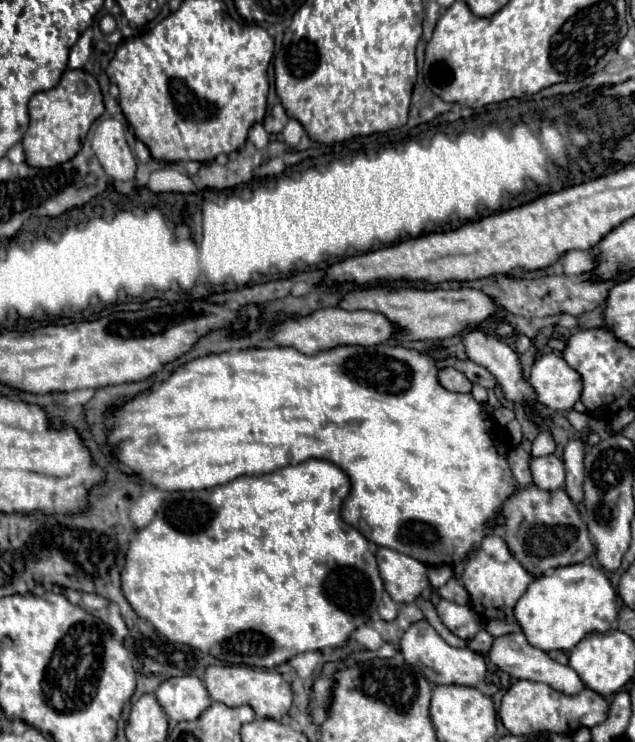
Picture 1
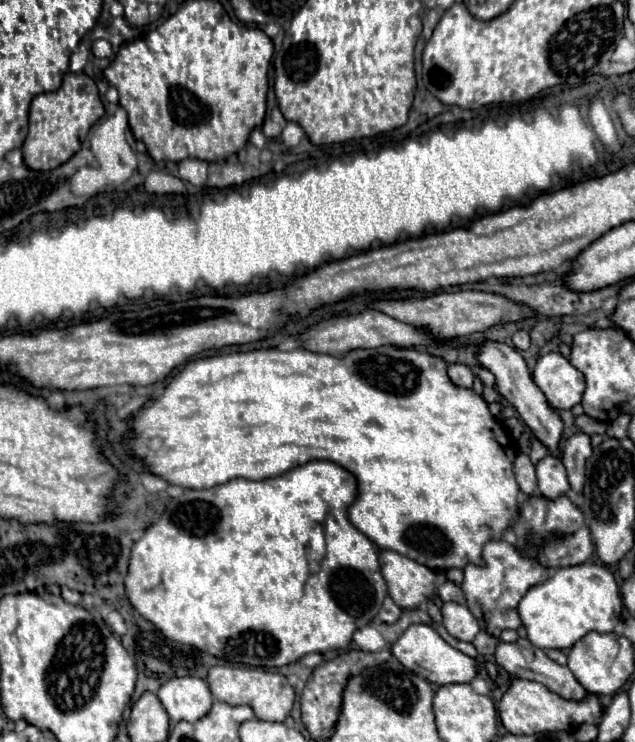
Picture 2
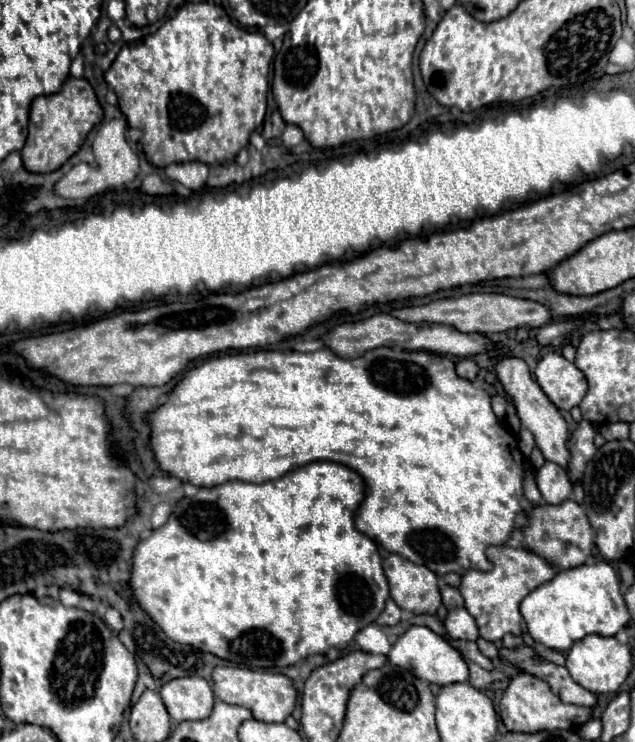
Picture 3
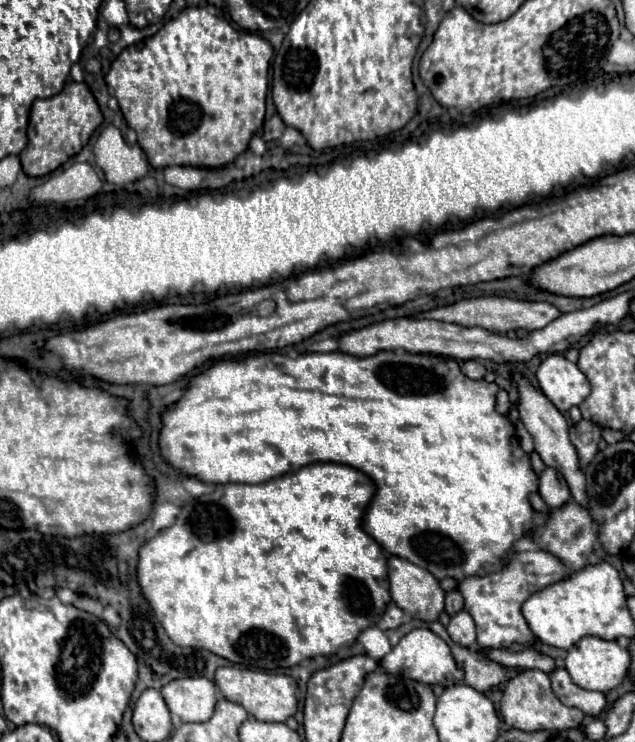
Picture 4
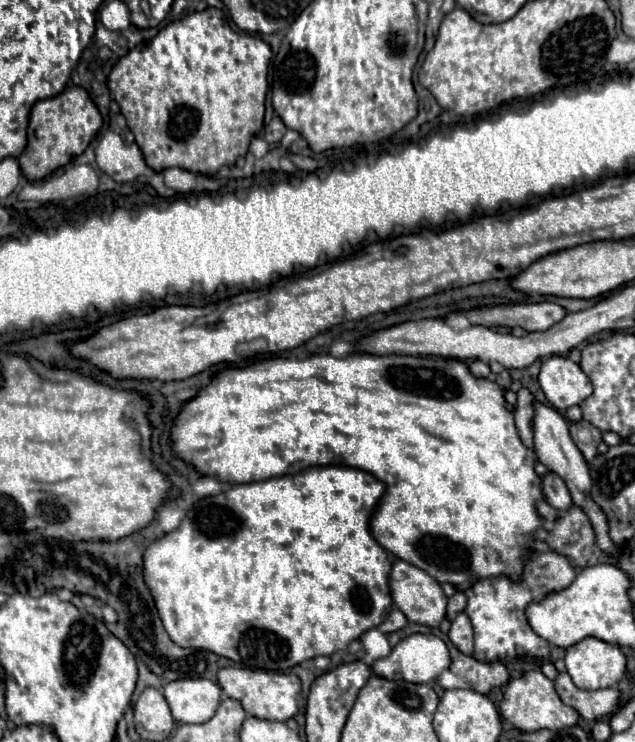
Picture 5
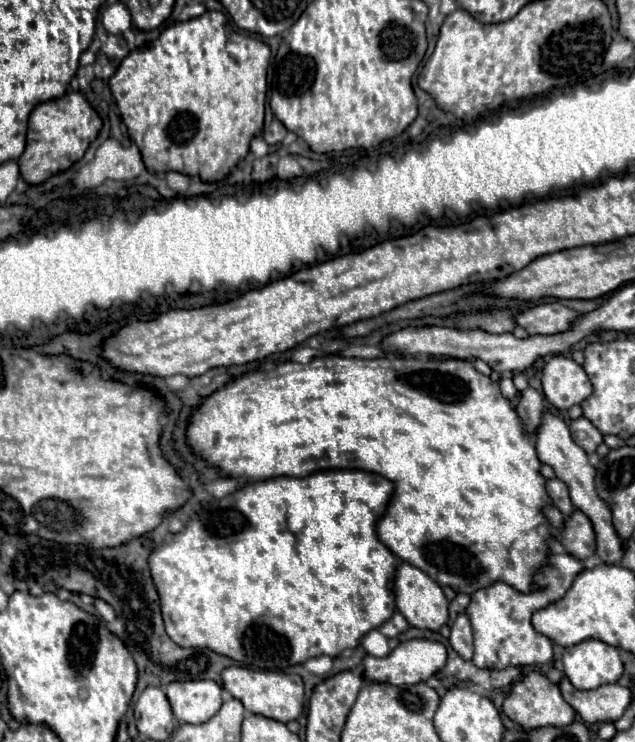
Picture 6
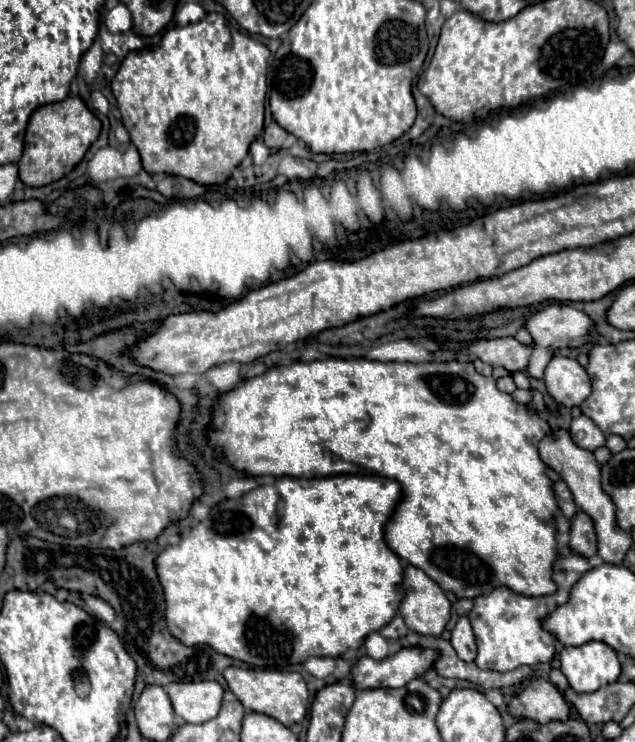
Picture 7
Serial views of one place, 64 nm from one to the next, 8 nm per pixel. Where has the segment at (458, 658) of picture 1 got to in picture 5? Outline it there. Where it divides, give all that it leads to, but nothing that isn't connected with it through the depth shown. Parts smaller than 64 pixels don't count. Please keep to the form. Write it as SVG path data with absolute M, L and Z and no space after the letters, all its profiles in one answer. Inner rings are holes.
M412 634L398 642L398 646L392 648L392 652L386 658L374 660L370 664L372 672L386 680L406 680L414 684L426 684L430 680L436 680L444 670L450 668L450 654L446 644L434 636L434 634Z

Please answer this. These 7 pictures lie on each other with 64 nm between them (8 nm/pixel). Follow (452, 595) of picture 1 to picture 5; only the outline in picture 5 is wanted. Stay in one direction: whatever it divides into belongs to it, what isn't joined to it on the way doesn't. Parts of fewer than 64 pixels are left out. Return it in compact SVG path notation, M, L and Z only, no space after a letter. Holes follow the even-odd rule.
M456 592L450 600L448 600L448 620L452 622L456 618L458 612L462 612L466 608L466 594L464 592Z

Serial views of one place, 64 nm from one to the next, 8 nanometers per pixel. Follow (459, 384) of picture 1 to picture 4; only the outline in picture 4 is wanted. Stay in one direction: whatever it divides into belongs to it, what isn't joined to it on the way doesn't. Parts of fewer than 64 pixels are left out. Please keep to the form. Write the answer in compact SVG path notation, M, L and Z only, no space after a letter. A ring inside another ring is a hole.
M468 360L468 362L462 364L462 372L464 372L468 378L478 380L478 378L484 378L486 368L484 368L484 364L480 364L478 360Z

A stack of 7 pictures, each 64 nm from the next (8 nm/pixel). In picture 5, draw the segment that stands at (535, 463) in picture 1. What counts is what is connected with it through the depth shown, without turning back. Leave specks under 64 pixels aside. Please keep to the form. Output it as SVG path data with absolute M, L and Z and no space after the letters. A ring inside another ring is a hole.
M554 472L546 474L542 478L542 486L544 486L544 494L546 494L546 500L550 506L554 506L560 512L566 512L572 506L570 492L568 492L568 488L560 476L556 476Z

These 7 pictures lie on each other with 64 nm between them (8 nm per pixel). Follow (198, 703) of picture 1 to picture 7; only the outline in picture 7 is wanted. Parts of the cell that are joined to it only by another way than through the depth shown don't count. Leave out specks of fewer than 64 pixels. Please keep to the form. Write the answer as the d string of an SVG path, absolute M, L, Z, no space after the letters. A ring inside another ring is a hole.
M214 680L172 682L166 686L174 712L190 724L202 724L220 712L224 688Z

